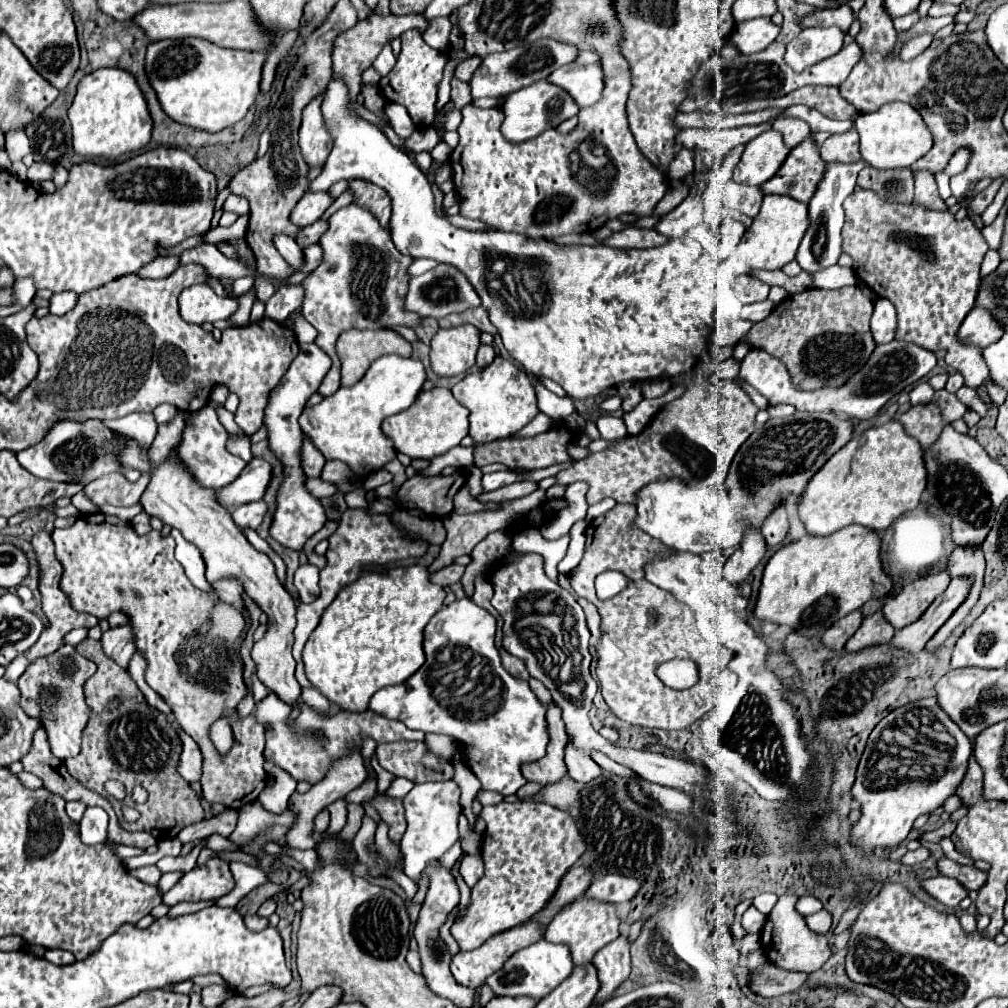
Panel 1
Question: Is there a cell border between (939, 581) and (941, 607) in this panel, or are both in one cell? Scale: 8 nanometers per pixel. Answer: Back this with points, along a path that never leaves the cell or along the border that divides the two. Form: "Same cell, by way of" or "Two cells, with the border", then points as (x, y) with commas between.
Two cells, with the border (896, 630), (901, 630), (903, 627), (919, 619), (929, 608), (929, 605), (943, 591)

